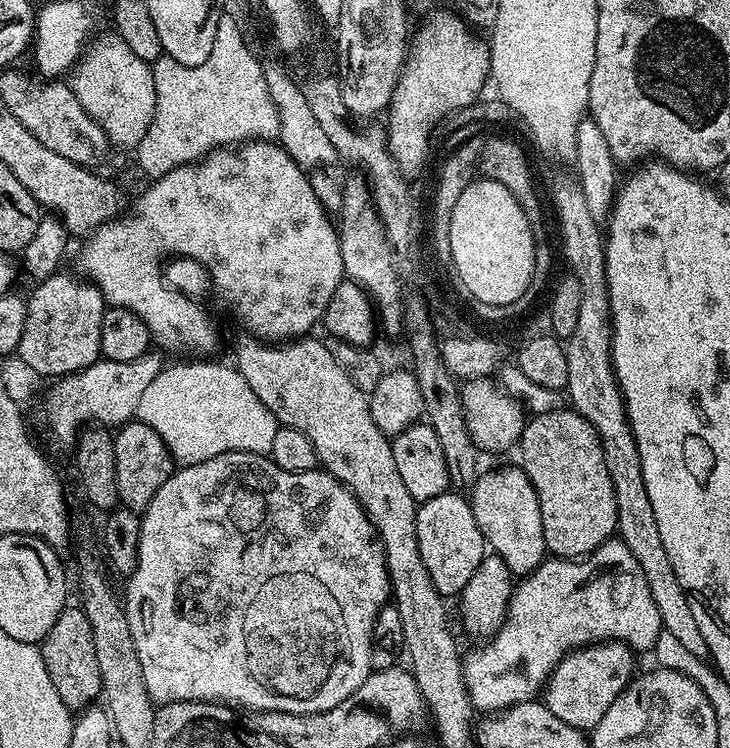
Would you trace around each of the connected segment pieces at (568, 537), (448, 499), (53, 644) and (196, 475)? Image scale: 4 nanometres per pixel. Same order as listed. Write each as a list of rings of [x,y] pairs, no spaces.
[[[561,406],[558,410],[547,412],[546,414],[538,414],[532,416],[527,421],[520,435],[520,443],[518,445],[518,453],[520,459],[518,464],[523,468],[526,475],[529,476],[530,482],[533,483],[534,490],[537,491],[538,504],[541,506],[542,514],[542,532],[545,534],[545,546],[547,551],[556,558],[579,558],[588,556],[595,548],[602,546],[607,540],[613,539],[616,532],[616,503],[614,502],[614,486],[610,482],[610,470],[606,470],[604,465],[604,455],[602,454],[602,446],[598,434],[594,430],[594,426],[586,418],[582,418],[579,412],[568,406]]]
[[[456,490],[423,501],[416,510],[416,529],[418,550],[422,550],[422,563],[430,574],[430,582],[434,582],[441,596],[459,597],[466,582],[470,582],[474,575],[474,570],[478,570],[478,562],[482,562],[486,554],[486,543],[474,520],[469,501]]]
[[[65,606],[58,614],[58,622],[50,626],[50,634],[39,645],[46,670],[50,670],[50,682],[58,690],[58,698],[69,710],[83,710],[101,695],[98,674],[98,654],[94,654],[94,630],[90,630],[90,618],[86,618],[83,608]]]
[[[227,452],[206,462],[185,464],[177,467],[172,476],[158,486],[158,494],[150,498],[140,516],[138,566],[125,584],[128,585],[124,592],[122,590],[122,603],[126,622],[130,622],[130,638],[134,638],[134,650],[138,650],[146,690],[157,705],[173,704],[179,700],[203,700],[242,704],[256,712],[278,710],[310,714],[334,710],[338,702],[346,702],[346,698],[350,698],[350,694],[354,694],[354,690],[358,690],[369,672],[373,671],[370,666],[372,627],[381,608],[390,600],[384,547],[364,508],[356,501],[356,495],[329,472],[282,470],[282,466],[268,456],[253,452]]]

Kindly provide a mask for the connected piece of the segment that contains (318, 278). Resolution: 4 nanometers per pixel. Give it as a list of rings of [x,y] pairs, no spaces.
[[[250,140],[247,144],[236,147],[218,148],[215,152],[207,155],[195,164],[183,164],[178,168],[172,168],[170,174],[157,176],[151,181],[152,184],[136,200],[136,205],[116,217],[114,220],[108,220],[101,224],[99,228],[94,229],[90,235],[83,241],[80,248],[80,268],[85,272],[87,279],[95,284],[96,289],[103,294],[105,305],[114,308],[125,308],[134,310],[146,322],[150,330],[153,341],[161,349],[169,348],[172,352],[197,352],[197,357],[204,358],[207,352],[212,352],[216,348],[216,324],[208,317],[208,312],[203,308],[203,303],[197,302],[191,296],[184,296],[180,292],[175,292],[169,288],[164,278],[164,268],[166,258],[175,258],[185,256],[191,260],[197,260],[207,270],[210,277],[210,284],[213,289],[216,288],[224,295],[224,300],[240,315],[240,320],[245,324],[247,331],[251,335],[264,342],[287,342],[297,338],[304,338],[309,335],[312,327],[319,325],[324,318],[324,311],[334,298],[334,290],[344,283],[346,277],[344,267],[342,266],[342,250],[340,249],[340,234],[337,225],[328,217],[328,212],[324,209],[324,204],[320,201],[320,196],[316,193],[314,185],[308,181],[309,173],[303,168],[299,168],[286,154],[286,150],[280,147],[279,143],[272,140]]]

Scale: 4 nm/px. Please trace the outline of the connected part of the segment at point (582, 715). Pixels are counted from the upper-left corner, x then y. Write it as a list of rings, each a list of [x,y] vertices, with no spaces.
[[[616,640],[600,641],[576,649],[565,655],[552,671],[542,694],[543,703],[567,725],[583,732],[591,731],[632,680],[635,673],[634,658],[633,649]]]

